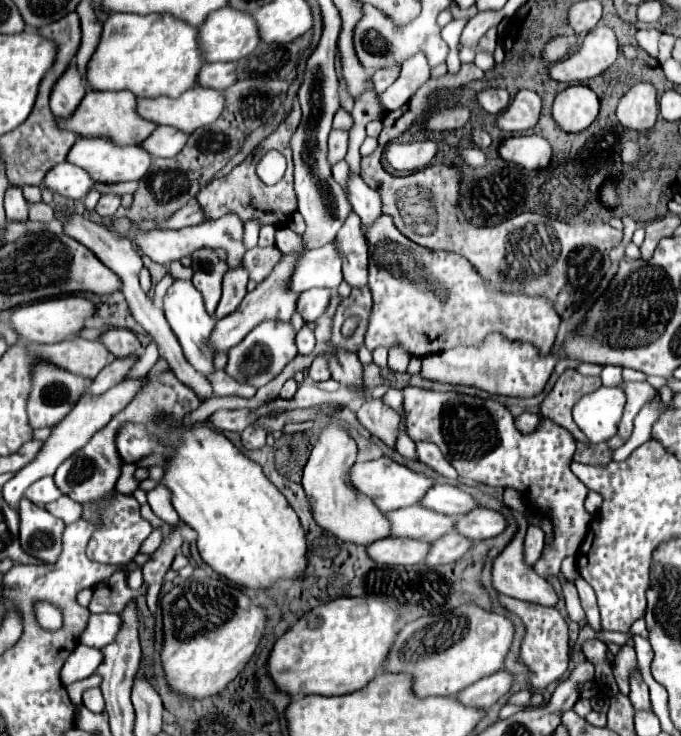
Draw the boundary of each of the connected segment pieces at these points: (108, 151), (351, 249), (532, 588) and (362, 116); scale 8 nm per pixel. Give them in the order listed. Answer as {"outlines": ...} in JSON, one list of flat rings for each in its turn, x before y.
{"outlines":[[[77,139,73,149,69,149,69,163,85,169,89,177,93,177,95,183,121,183,121,181,139,181,151,165,151,155,139,149,137,145,127,147,115,147,107,139]],[[351,213,345,221,345,225,339,229,333,243,337,245,337,253,341,253,343,259,343,279,351,287,363,287,367,285,367,241,359,229,361,221,355,213]],[[511,509,515,521,517,521,517,533,515,537,505,545,505,549,493,559,493,569,491,569,491,581,493,581,493,587,499,591,499,593,505,593,509,597,515,597,515,599,521,599,521,601,529,601,529,603,539,603,539,605,545,605,545,607,555,607,563,597,553,589,553,585,539,577,533,569,529,569,529,565,525,565,525,553,523,553,523,539,525,539,525,531,529,527,527,519]],[[373,87,363,91,357,97,351,115,353,115,353,129,349,131,349,151,345,155,345,161,349,163,349,169,359,173,359,161,361,161,359,147,361,147,363,139,367,137,365,135,365,125,373,119,381,119,381,115,383,115,381,105,377,101,377,91,373,91]]]}

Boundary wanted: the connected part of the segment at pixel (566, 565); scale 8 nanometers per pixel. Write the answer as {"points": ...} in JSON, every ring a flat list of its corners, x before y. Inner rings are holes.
{"points":[[567,557,567,559,563,561,561,573,563,573,563,577,569,579,569,581,573,581,573,579,577,577,577,563,575,563,575,557]]}

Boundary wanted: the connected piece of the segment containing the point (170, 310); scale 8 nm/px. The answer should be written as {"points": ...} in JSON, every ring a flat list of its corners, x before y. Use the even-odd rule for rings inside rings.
{"points":[[173,281,173,285,167,289,165,297,163,297,163,311,165,311,165,319,169,321,173,333,177,335,181,347,183,347,183,353,187,357,187,361,203,375,209,375,213,369,213,353,211,349,205,345,209,335,211,335,211,329,215,327,215,321,213,317,205,311,205,305,203,305,203,297,201,293,195,289,195,285,191,281]]}

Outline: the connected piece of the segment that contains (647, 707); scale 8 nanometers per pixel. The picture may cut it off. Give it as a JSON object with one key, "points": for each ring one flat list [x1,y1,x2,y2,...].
{"points":[[639,669,633,671,633,675,631,675,629,701,631,701,631,705,633,705,635,711,653,711,653,709,651,709,651,699,649,699,649,687,647,687,645,681,641,679]]}

